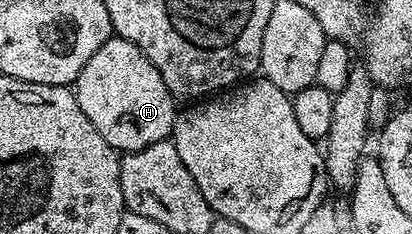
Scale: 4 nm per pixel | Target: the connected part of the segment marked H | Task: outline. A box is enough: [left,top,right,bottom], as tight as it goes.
[75,36,175,152]

